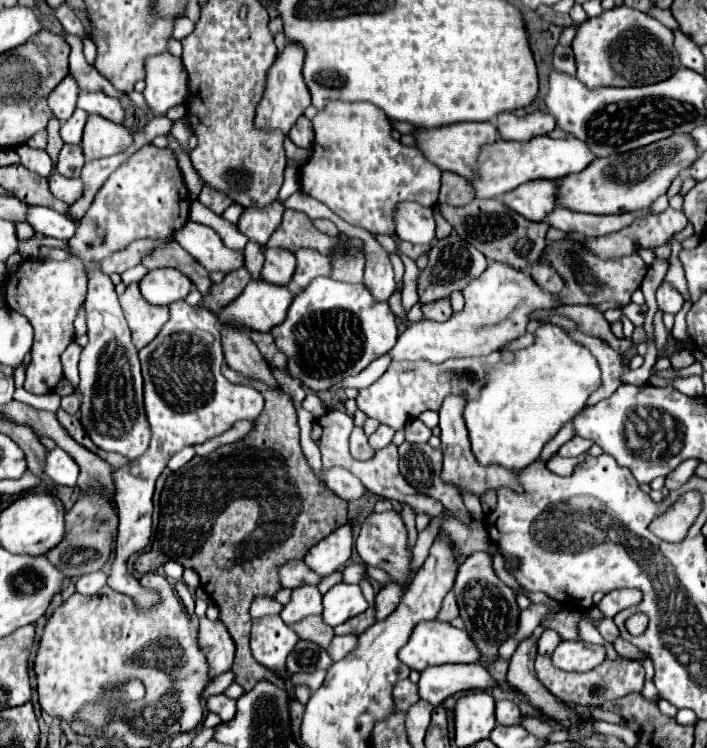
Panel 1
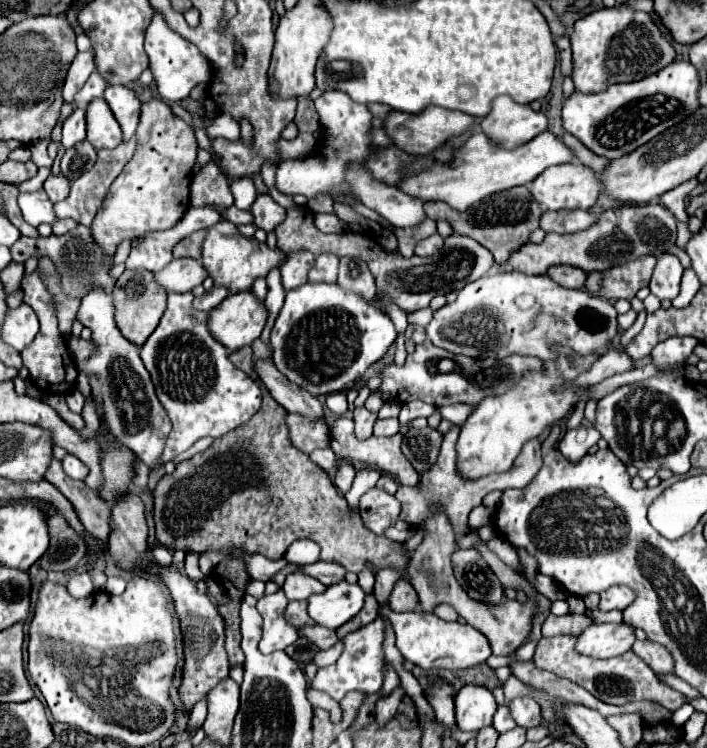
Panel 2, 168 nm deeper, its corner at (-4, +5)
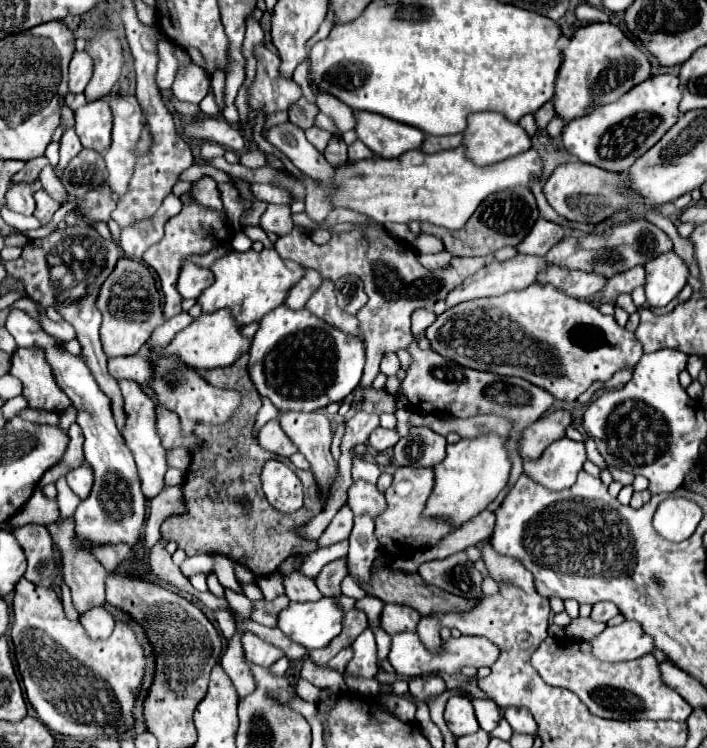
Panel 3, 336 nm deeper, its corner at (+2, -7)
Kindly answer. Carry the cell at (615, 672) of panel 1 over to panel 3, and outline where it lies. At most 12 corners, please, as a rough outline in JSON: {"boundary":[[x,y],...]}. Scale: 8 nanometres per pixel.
{"boundary":[[545,638],[531,658],[549,686],[607,720],[685,722],[653,654],[603,662],[591,644]]}

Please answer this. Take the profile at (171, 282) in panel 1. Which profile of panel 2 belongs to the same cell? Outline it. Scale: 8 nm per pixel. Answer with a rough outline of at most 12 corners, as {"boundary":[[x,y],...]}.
{"boundary":[[171,260],[155,272],[167,292],[189,292],[203,284],[207,270],[199,260]]}

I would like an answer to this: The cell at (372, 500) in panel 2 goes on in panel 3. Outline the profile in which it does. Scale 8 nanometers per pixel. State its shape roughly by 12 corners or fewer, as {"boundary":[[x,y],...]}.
{"boundary":[[353,480],[349,508],[373,518],[385,510],[385,498],[375,484]]}

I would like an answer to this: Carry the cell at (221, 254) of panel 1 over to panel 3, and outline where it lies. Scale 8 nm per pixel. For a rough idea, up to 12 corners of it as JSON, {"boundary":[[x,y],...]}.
{"boundary":[[275,250],[225,254],[197,298],[241,328],[285,304],[301,280]]}

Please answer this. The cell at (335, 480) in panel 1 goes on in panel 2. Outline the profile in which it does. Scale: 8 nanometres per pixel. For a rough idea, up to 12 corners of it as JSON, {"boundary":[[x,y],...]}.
{"boundary":[[331,448],[311,452],[311,460],[329,476],[337,474],[339,460]]}

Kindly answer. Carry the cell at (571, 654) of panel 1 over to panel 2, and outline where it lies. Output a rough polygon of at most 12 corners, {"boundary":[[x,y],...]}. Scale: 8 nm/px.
{"boundary":[[591,624],[577,636],[583,656],[613,658],[631,648],[627,624]]}

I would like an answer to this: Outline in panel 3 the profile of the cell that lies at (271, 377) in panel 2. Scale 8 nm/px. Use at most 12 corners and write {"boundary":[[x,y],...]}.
{"boundary":[[323,410],[281,412],[281,428],[311,464],[323,504],[339,476]]}

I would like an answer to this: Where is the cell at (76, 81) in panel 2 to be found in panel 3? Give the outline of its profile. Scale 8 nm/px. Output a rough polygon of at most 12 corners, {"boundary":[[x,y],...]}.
{"boundary":[[75,52],[69,64],[69,90],[83,92],[93,74],[93,60]]}

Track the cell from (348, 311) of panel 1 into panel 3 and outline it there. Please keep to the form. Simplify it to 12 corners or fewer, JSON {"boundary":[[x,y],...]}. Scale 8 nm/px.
{"boundary":[[309,310],[259,322],[249,378],[281,412],[341,402],[365,344]]}

